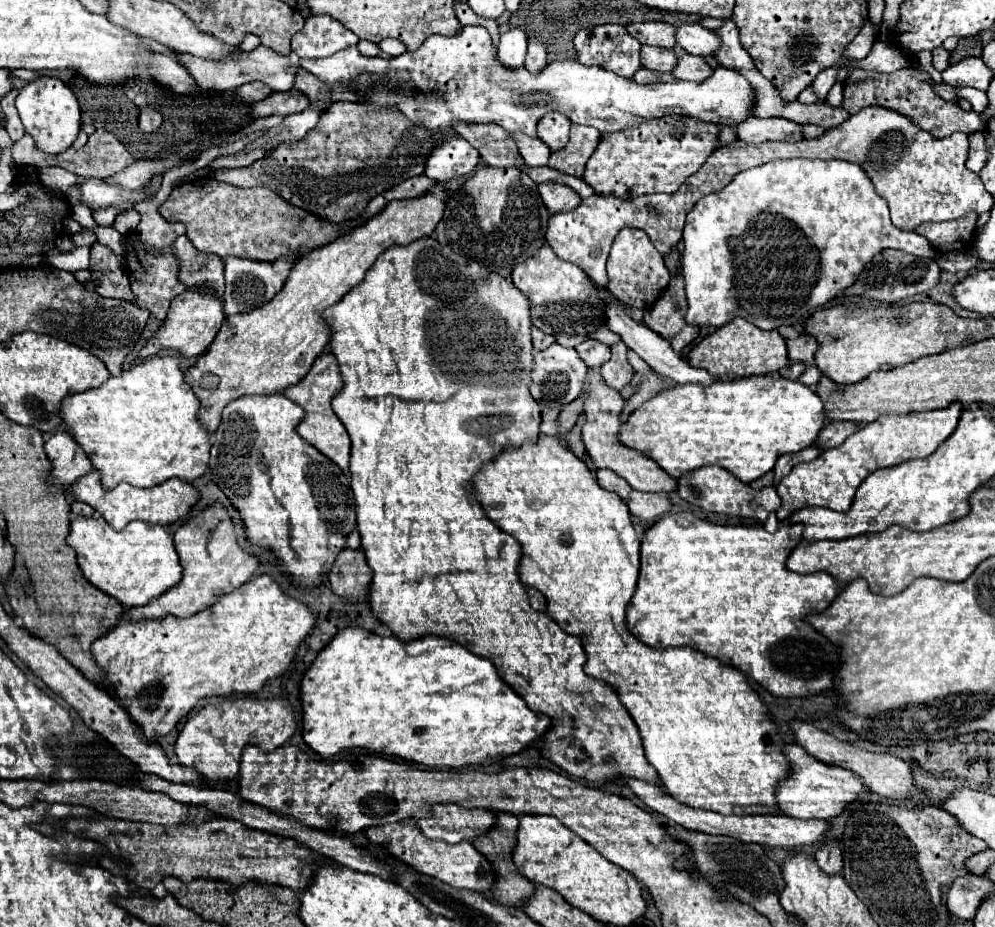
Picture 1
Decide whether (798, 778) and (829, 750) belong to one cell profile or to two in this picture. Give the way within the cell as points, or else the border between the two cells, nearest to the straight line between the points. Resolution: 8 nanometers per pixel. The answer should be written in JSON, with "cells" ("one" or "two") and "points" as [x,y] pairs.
{"cells":"two","points":[[795,744],[803,747],[807,753],[810,753],[815,759],[818,759],[825,765],[834,765],[854,773],[868,789]]}

